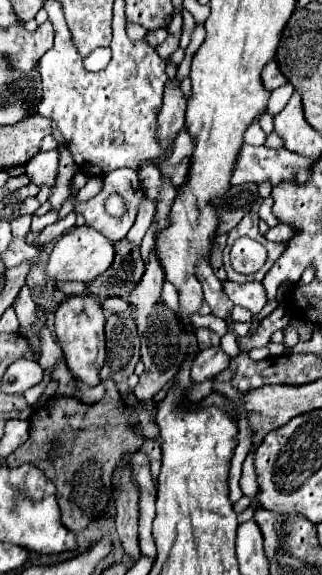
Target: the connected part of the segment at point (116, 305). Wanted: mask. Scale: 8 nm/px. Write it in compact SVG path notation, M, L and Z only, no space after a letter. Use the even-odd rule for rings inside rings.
M107 297L103 301L103 307L109 309L109 311L113 311L113 313L123 313L125 309L129 309L129 303L123 301L121 297Z

